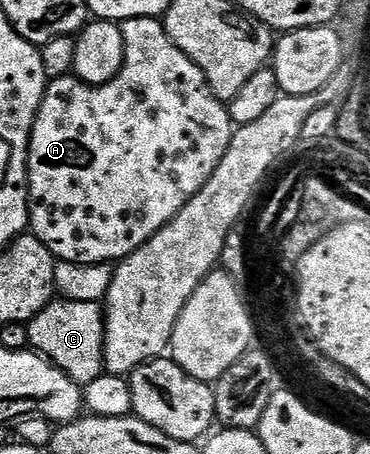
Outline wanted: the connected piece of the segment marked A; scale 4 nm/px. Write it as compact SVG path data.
M141 16L131 20L121 21L124 34L124 66L116 78L106 84L85 84L83 80L73 75L62 76L59 80L50 80L46 85L44 102L38 111L34 128L30 132L30 227L29 231L53 254L55 261L67 260L77 264L110 264L121 262L126 256L131 256L140 246L152 238L180 210L203 186L212 178L216 166L224 158L230 148L230 143L236 131L236 125L230 118L230 109L217 94L210 89L210 83L204 78L200 66L188 58L174 45L172 38L168 38L165 23L152 16Z

